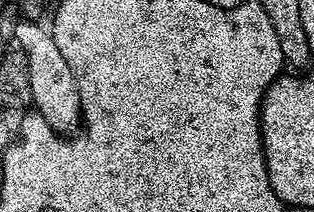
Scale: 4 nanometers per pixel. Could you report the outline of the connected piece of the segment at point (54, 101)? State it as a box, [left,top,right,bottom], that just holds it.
[16,20,81,136]

